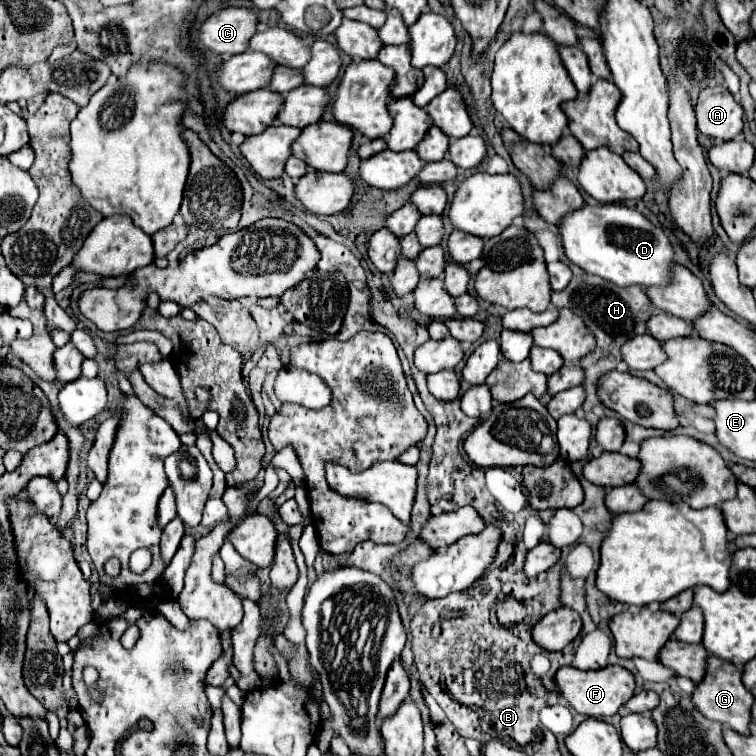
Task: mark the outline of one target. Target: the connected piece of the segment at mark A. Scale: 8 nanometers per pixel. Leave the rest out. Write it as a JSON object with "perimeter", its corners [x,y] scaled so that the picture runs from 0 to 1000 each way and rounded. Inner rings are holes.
{"perimeter":[[[959,114],[933,116],[925,124],[922,169],[946,185],[970,185],[983,175],[983,143]]]}

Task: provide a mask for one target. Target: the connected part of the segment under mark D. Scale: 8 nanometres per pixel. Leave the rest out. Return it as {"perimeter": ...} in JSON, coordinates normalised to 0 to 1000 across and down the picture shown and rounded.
{"perimeter":[[[774,270],[739,294],[747,339],[776,362],[795,365],[819,378],[877,378],[888,370],[890,328],[877,302],[824,270]]]}

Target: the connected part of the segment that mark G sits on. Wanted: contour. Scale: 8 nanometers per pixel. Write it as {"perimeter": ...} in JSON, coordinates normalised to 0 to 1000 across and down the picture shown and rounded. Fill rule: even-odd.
{"perimeter":[[[938,868],[935,870],[933,897],[917,913],[917,931],[919,931],[919,937],[930,947],[935,947],[938,952],[954,955],[954,958],[964,960],[967,966],[988,974],[991,952],[993,952],[993,931],[996,929],[999,929],[996,918],[980,905],[980,889],[967,876],[956,876],[951,870],[946,870],[946,868]]]}

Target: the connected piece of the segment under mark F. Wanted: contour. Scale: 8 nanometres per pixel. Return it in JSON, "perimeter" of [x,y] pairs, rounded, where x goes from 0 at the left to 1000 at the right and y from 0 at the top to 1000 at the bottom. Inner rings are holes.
{"perimeter":[[[745,881],[734,892],[734,905],[742,921],[753,929],[753,934],[774,947],[782,950],[803,950],[816,944],[816,939],[837,921],[840,897],[832,886],[821,881],[800,881],[795,886],[763,886],[758,881]]]}

